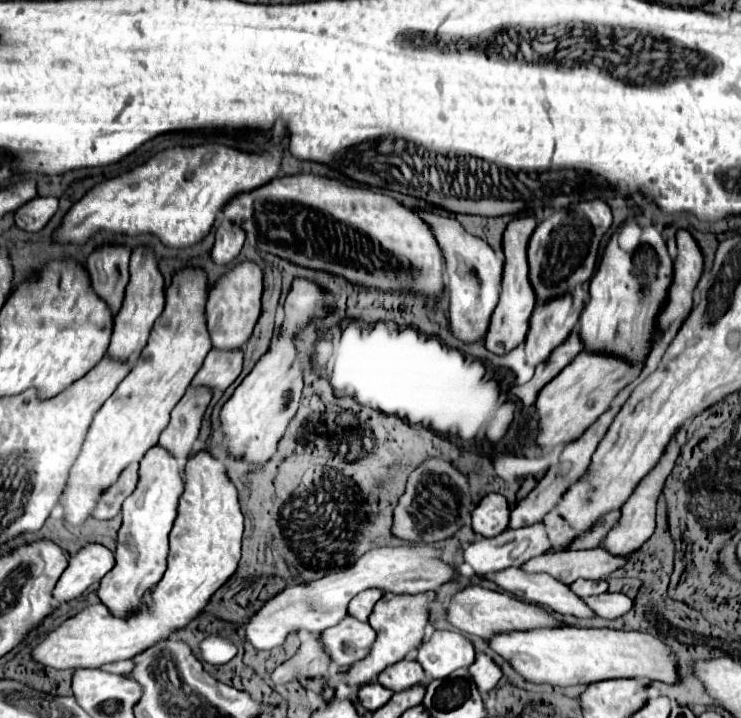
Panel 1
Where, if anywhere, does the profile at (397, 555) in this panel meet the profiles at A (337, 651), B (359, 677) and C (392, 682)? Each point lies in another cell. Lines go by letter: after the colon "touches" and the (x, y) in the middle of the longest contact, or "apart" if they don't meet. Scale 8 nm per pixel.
A: touches (335, 624)
B: touches (408, 594)
C: apart

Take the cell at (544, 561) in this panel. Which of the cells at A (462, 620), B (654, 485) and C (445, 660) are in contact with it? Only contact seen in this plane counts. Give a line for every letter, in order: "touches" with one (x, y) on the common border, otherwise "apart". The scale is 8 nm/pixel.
A: apart
B: touches (611, 553)
C: apart

